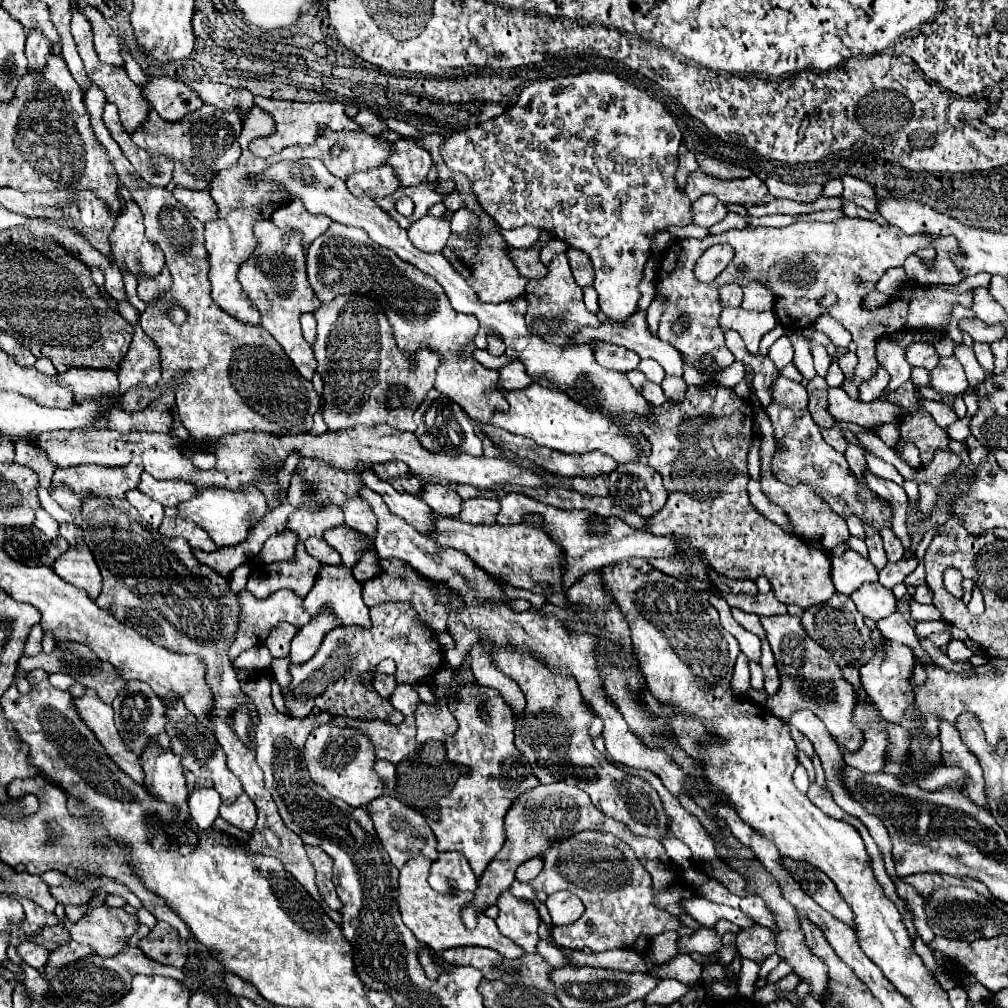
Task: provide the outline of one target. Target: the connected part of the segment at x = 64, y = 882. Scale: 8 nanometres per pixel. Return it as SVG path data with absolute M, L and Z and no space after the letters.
M48 870L42 874L42 880L48 884L48 886L64 886L64 888L70 888L74 886L74 880L68 878L66 874L58 872L58 870Z

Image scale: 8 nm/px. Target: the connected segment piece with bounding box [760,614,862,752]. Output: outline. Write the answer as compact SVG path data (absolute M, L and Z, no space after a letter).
M786 614L786 616L768 616L760 620L766 630L770 648L776 656L776 668L780 672L780 682L782 682L782 692L778 692L778 696L772 696L772 700L768 700L770 712L786 722L790 718L790 712L798 708L808 708L824 722L828 732L846 746L846 750L850 752L860 750L862 736L858 736L858 728L850 724L850 712L854 708L856 694L852 684L844 680L842 670L836 666L832 656L824 648L820 648L814 640L810 640L810 636L806 636L800 624L800 616Z

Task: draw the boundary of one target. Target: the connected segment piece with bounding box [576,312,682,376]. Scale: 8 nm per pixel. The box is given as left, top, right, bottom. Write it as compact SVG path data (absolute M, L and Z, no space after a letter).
M636 312L634 316L630 316L626 320L626 326L620 324L600 324L598 328L582 328L576 334L576 342L582 344L586 340L592 338L600 338L600 340L608 340L612 344L624 346L628 350L634 350L640 358L652 358L656 360L666 374L670 376L682 376L682 358L680 352L668 344L662 342L658 336L654 336L648 328L646 322L646 312Z

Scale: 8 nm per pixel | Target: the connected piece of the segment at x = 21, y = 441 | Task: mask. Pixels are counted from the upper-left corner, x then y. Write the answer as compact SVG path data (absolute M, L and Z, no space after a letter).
M18 438L14 440L14 462L20 466L28 466L38 474L38 484L48 488L52 474L56 470L56 464L48 460L48 456L38 450L30 438Z

